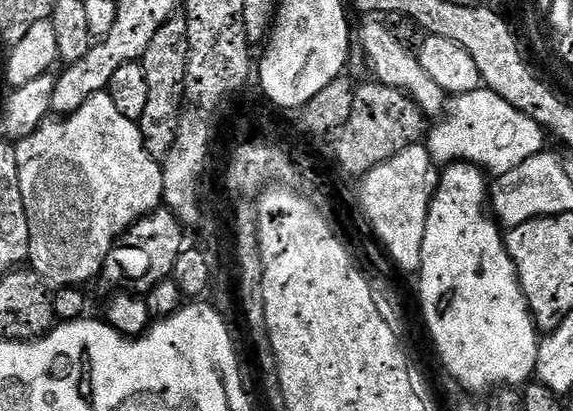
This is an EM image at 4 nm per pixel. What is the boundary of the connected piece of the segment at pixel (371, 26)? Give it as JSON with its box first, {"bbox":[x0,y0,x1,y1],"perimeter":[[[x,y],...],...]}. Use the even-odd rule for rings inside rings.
{"bbox":[357,19,449,119],"perimeter":[[[367,19],[360,29],[357,29],[357,41],[363,44],[363,53],[367,56],[367,61],[371,64],[371,73],[376,82],[380,85],[388,85],[394,89],[401,89],[408,93],[417,103],[417,107],[423,112],[424,118],[438,119],[443,116],[449,105],[448,93],[433,83],[433,78],[425,72],[425,67],[421,67],[418,56],[411,53],[406,44],[399,40],[399,36],[390,28],[382,25],[382,20]]]}

